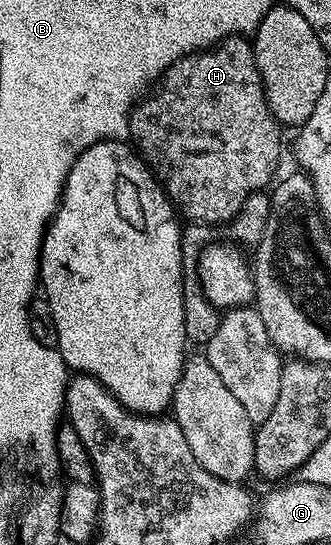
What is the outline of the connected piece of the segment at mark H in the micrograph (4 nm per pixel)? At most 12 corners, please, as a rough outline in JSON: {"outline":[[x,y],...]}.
{"outline":[[252,42],[166,69],[129,115],[186,220],[228,224],[283,128]]}

